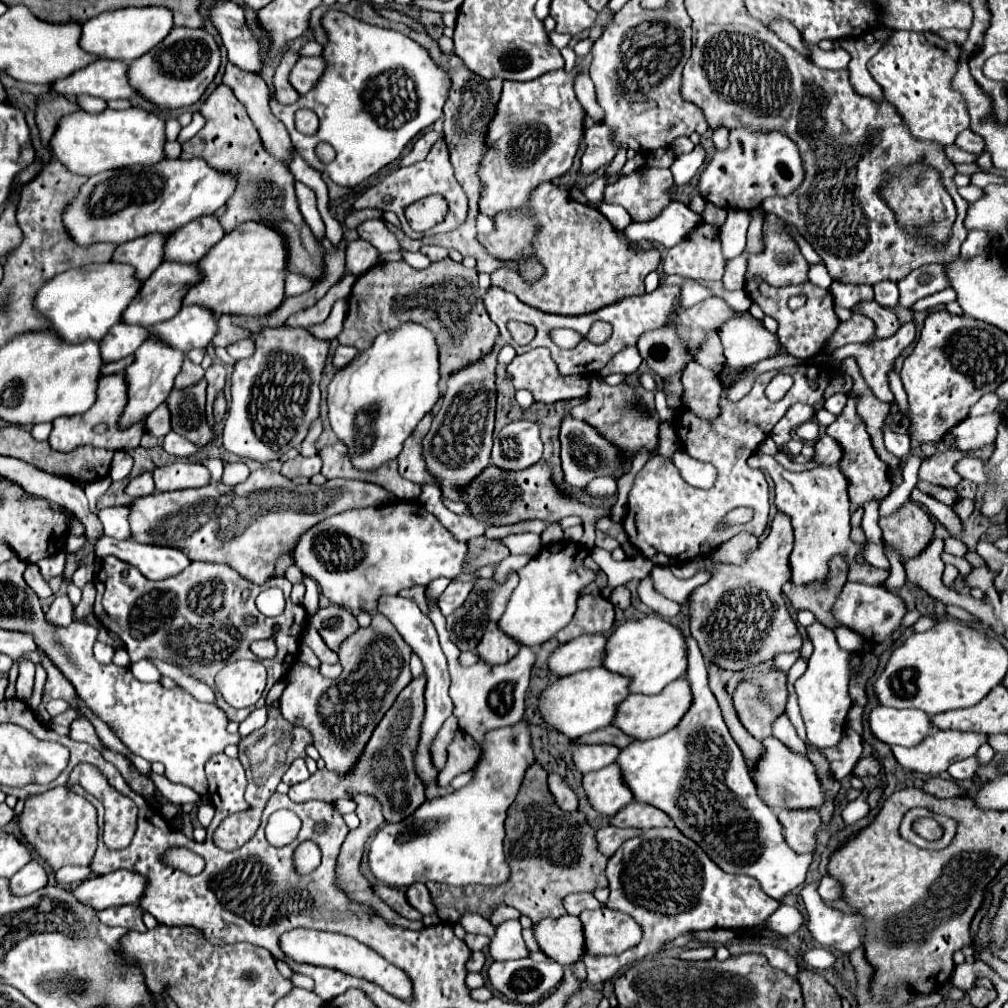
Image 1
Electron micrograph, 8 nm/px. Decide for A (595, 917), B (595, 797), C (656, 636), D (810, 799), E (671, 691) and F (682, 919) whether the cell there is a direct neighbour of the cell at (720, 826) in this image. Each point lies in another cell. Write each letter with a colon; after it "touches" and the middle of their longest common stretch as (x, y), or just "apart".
A: apart
B: touches (623, 781)
C: touches (687, 654)
D: touches (756, 790)
E: touches (678, 721)
F: touches (722, 868)

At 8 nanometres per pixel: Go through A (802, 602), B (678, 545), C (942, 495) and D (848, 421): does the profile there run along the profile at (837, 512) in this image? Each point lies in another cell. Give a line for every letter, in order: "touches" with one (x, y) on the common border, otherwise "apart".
A: touches (826, 573)
B: touches (753, 466)
C: apart
D: touches (847, 484)

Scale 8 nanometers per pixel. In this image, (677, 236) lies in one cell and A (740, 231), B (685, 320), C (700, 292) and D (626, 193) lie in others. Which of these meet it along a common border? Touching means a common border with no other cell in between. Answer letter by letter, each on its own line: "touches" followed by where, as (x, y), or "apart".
A: apart
B: apart
C: apart
D: touches (655, 218)

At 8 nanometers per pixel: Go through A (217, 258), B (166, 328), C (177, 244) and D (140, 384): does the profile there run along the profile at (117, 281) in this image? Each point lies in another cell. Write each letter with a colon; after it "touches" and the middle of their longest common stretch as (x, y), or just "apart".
A: apart
B: apart
C: apart
D: apart

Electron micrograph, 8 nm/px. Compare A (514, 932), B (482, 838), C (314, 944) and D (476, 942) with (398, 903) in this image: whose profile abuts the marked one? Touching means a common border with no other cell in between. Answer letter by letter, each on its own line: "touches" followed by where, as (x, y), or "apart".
A: apart
B: touches (393, 887)
C: apart
D: apart

